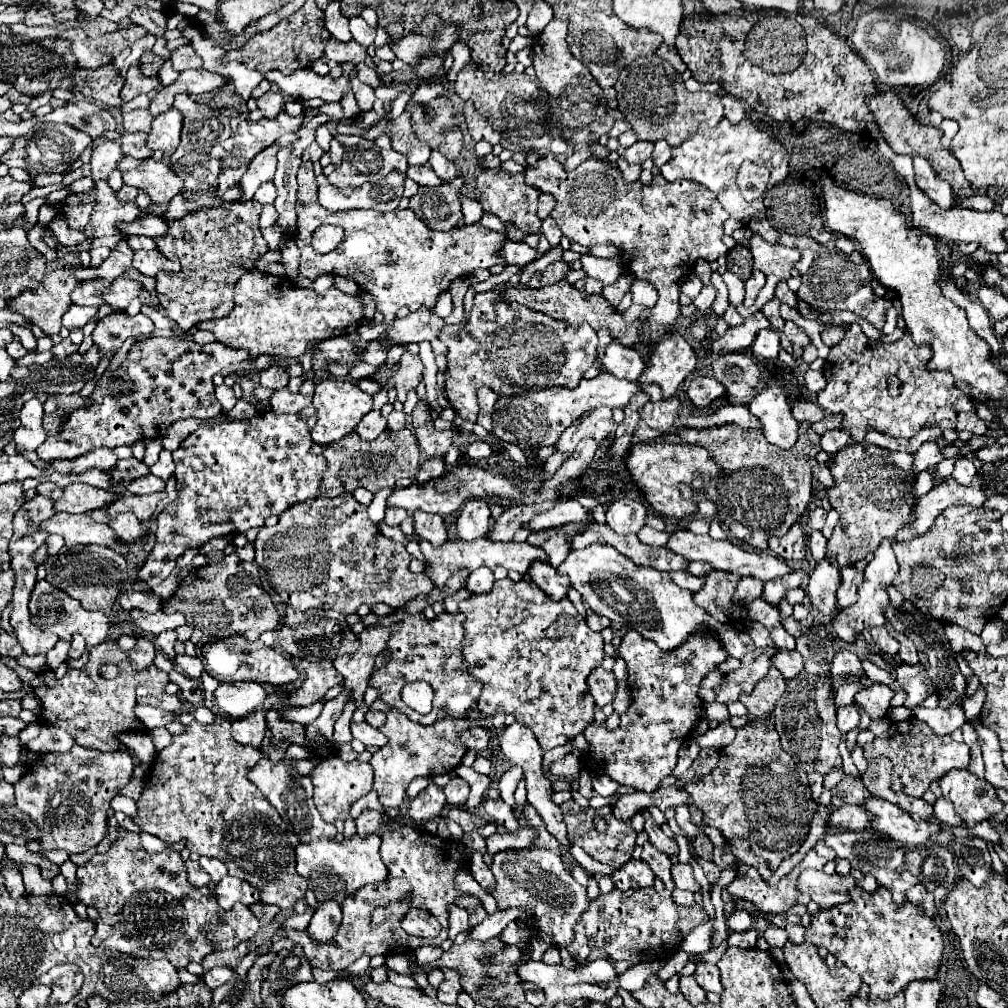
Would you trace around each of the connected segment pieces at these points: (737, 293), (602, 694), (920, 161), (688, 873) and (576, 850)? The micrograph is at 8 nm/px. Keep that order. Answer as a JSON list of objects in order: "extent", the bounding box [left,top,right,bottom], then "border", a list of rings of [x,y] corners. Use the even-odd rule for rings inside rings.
[{"extent":[723,271,745,307],"border":[[[729,271],[723,273],[723,281],[729,287],[729,301],[731,301],[731,305],[733,307],[741,305],[743,299],[745,299],[745,283],[737,275],[733,275]]]},{"extent":[587,667,617,707],"border":[[[595,667],[591,671],[591,675],[587,677],[587,687],[589,687],[589,693],[595,697],[597,707],[605,707],[615,697],[617,681],[615,681],[613,671],[605,671],[603,667]]]},{"extent":[913,157,953,209],"border":[[[915,157],[913,159],[915,165],[915,181],[917,187],[929,197],[933,199],[941,209],[949,209],[953,205],[953,189],[947,181],[941,181],[935,173],[935,169],[931,167],[931,163],[923,157]]]},{"extent":[671,863,701,893],"border":[[[677,863],[677,865],[673,865],[671,873],[673,873],[673,881],[675,881],[675,885],[679,889],[685,889],[685,891],[691,891],[691,893],[701,893],[701,887],[695,881],[693,869],[691,869],[689,863]]]},{"extent":[570,846,615,875],"border":[[[572,846],[570,853],[575,857],[575,860],[581,865],[581,867],[588,871],[587,873],[590,875],[595,873],[610,875],[615,871],[613,867],[599,863],[598,861],[591,858],[579,846]]]}]

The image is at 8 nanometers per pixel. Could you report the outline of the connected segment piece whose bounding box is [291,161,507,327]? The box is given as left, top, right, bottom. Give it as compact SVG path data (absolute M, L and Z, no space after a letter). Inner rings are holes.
M301 163L297 173L297 229L291 233L295 245L301 249L299 273L307 279L321 275L343 275L353 279L363 291L371 293L377 303L377 311L383 313L388 327L401 307L417 311L421 307L435 307L439 293L447 291L453 279L469 277L475 269L489 269L495 263L503 263L499 251L507 237L503 233L485 229L481 223L465 225L459 223L451 231L433 231L411 209L397 209L391 213L376 210L327 211L317 201L317 181L313 179L313 163ZM335 219L337 225L345 227L345 241L329 255L315 255L311 247L313 231Z

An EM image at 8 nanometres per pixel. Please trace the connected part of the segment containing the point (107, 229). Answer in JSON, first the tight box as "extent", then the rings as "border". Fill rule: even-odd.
{"extent":[81,181,141,237],"border":[[[95,181],[93,189],[87,193],[81,193],[81,197],[91,197],[95,203],[91,221],[85,227],[87,237],[103,237],[115,234],[117,221],[131,221],[141,211],[135,201],[119,201],[115,191],[109,187],[107,181]]]}

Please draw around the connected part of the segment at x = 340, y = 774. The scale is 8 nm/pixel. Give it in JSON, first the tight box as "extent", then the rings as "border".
{"extent":[309,747,373,823],"border":[[[327,747],[315,749],[315,753],[319,755],[319,763],[313,769],[313,773],[309,775],[313,785],[315,785],[315,797],[313,799],[315,799],[315,805],[321,813],[321,817],[327,823],[335,823],[337,819],[345,821],[347,815],[349,815],[351,805],[373,789],[373,771],[371,771],[369,763],[361,763],[357,759],[351,761],[351,763],[345,763],[337,755],[325,753],[323,749],[327,749]]]}

